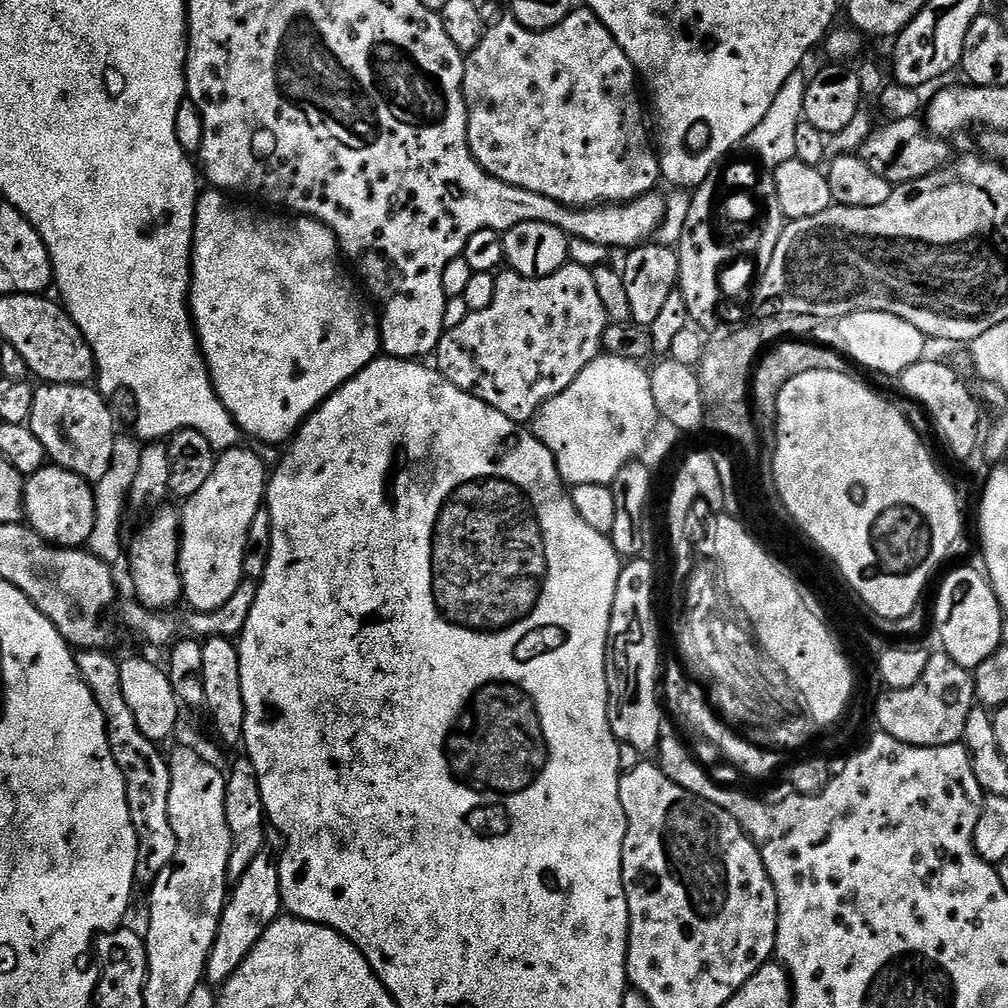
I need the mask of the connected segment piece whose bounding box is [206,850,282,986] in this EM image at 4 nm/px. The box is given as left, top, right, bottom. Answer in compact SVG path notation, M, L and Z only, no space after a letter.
M265 850L258 854L258 858L254 858L254 862L250 862L250 870L246 870L246 874L242 874L242 878L235 881L231 889L208 959L207 983L223 986L236 973L238 966L242 966L250 950L254 950L258 938L262 938L262 934L278 919L281 912L280 862L277 853Z

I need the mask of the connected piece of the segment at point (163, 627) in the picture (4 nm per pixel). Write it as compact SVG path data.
M245 578L238 586L238 590L234 590L234 598L230 598L226 606L213 612L184 610L184 613L180 613L180 610L153 610L135 598L129 598L124 605L123 603L119 605L119 608L121 607L120 624L130 635L137 636L138 639L145 640L156 648L165 647L164 649L175 644L177 640L185 638L195 638L201 642L210 636L236 638L244 631L246 618L250 618L257 587L257 581Z

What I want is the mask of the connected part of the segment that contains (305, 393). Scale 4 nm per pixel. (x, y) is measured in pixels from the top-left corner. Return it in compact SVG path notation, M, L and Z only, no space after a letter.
M207 190L208 192L201 191L196 201L196 221L194 222L194 234L192 235L192 283L190 285L190 291L188 294L188 302L190 305L190 311L192 313L192 323L196 325L196 339L200 341L200 353L204 355L204 363L208 366L208 373L212 379L212 385L214 390L218 394L218 398L222 402L222 406L228 408L228 413L236 419L236 424L239 426L241 433L245 437L253 436L256 440L261 440L259 443L264 446L280 446L285 442L291 441L294 433L299 429L300 425L328 399L329 396L333 396L340 387L348 380L353 380L359 372L366 367L367 364L372 363L377 359L378 353L381 351L382 345L380 342L380 325L378 323L378 316L368 309L366 301L360 297L361 289L358 287L357 281L344 273L344 268L340 265L342 261L342 253L339 244L336 243L336 235L326 227L320 220L313 220L311 216L302 216L299 214L288 215L280 214L284 216L267 216L264 212L255 212L252 208L243 208L240 204L235 204L231 195L225 194L220 190Z

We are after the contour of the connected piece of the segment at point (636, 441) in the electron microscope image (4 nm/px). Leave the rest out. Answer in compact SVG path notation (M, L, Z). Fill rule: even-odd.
M601 354L585 366L582 374L578 374L578 378L574 378L574 382L570 382L562 394L550 398L550 402L540 408L534 421L534 435L550 450L565 485L575 486L586 482L611 485L612 480L618 478L618 470L641 455L658 427L654 394L650 390L652 377L649 369L644 367L643 363L621 356Z

